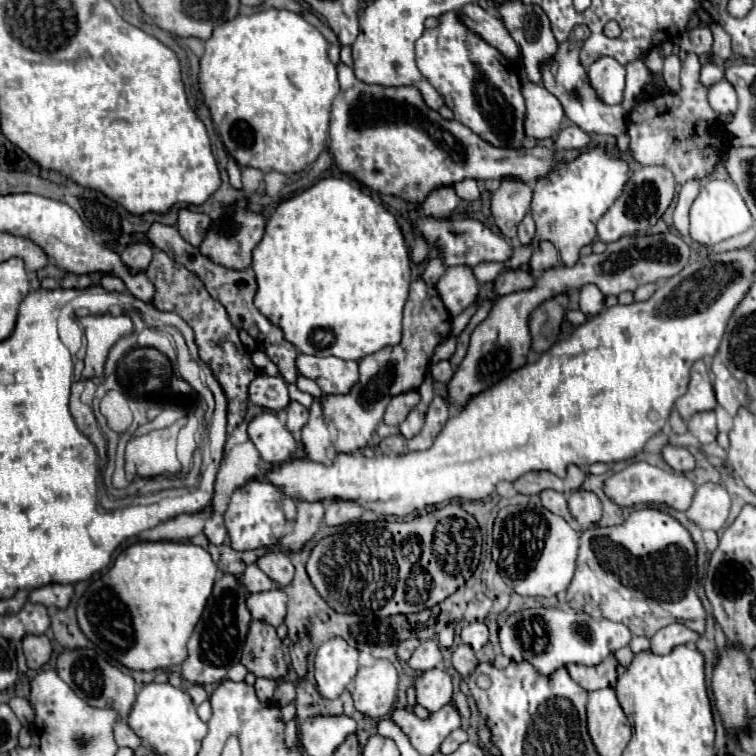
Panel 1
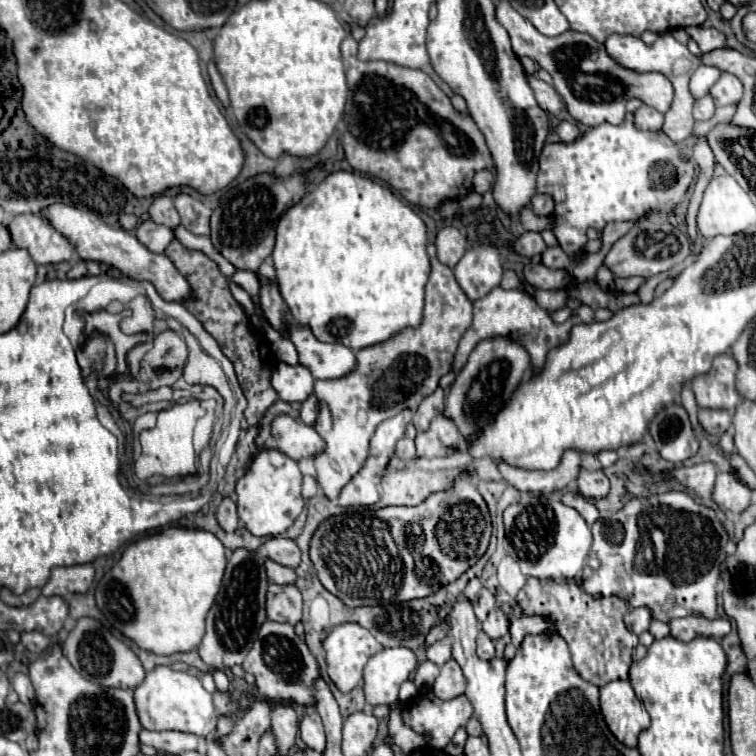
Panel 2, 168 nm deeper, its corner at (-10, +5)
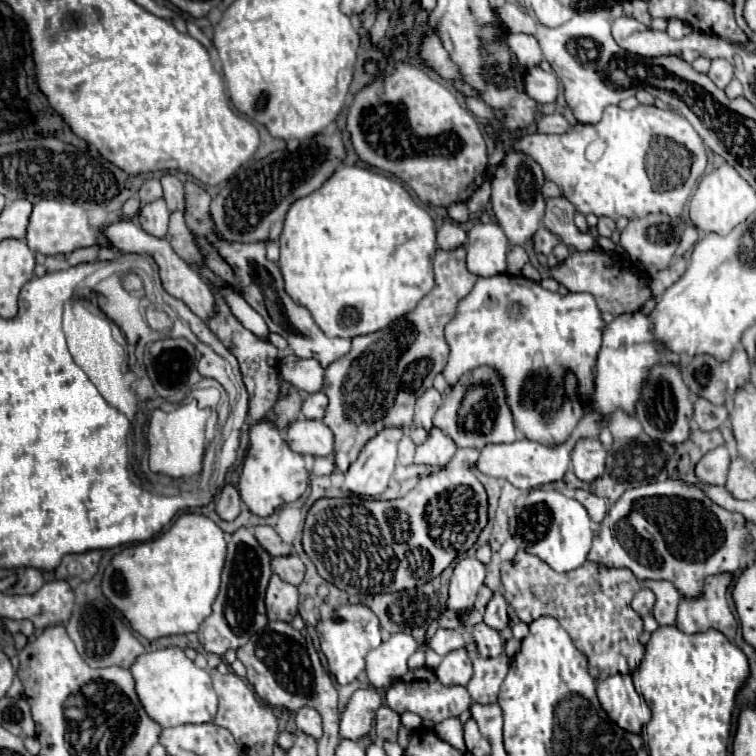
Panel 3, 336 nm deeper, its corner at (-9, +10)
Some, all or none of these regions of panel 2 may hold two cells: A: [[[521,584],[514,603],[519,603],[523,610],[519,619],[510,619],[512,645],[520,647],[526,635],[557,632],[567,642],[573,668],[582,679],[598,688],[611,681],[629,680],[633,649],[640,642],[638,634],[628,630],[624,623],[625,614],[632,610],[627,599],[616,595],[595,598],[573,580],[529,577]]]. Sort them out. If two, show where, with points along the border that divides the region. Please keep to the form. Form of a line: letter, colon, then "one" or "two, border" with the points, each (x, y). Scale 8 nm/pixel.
A: two, border (521, 614), (545, 615), (553, 624), (554, 631)

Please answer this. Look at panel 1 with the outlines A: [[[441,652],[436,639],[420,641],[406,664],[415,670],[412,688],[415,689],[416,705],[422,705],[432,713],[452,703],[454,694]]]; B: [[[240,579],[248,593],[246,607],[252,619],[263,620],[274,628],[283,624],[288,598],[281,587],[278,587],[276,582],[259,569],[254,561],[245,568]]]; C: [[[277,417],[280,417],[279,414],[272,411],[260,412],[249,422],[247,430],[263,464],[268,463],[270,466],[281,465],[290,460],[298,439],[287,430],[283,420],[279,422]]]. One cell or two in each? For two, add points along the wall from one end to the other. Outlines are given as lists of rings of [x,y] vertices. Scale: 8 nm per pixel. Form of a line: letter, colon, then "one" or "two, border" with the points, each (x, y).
A: two, border (442, 666), (432, 667), (415, 674)
B: two, border (278, 587), (263, 591), (248, 593)
C: one

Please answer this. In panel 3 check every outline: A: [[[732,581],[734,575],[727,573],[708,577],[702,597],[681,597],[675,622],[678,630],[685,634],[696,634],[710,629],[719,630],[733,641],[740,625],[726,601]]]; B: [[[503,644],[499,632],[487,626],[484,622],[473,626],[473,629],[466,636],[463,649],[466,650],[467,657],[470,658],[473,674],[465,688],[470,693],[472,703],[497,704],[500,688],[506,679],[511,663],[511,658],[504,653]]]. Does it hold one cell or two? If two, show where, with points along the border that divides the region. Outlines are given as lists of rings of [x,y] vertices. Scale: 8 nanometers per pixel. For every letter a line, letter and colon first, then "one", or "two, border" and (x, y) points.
A: one
B: two, border (469, 633), (477, 651), (481, 655), (488, 657), (503, 653)

